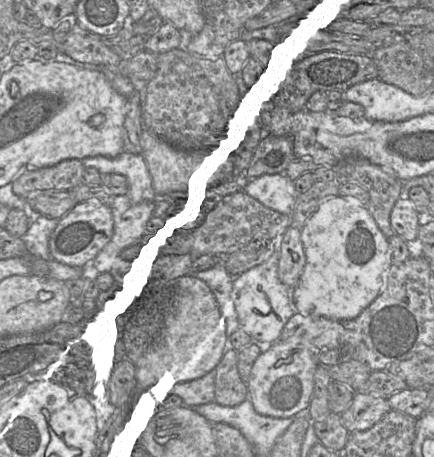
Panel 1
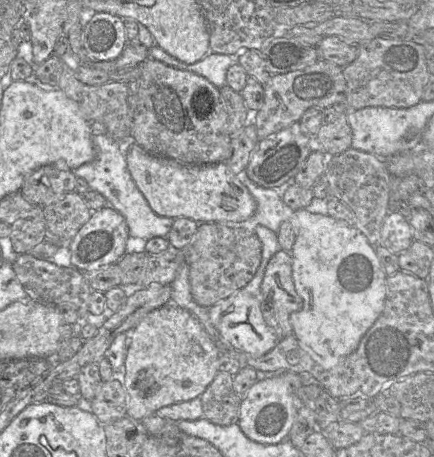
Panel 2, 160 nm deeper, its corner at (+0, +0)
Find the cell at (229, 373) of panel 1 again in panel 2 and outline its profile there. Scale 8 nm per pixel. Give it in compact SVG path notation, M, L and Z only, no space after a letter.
M218 371L201 395L203 416L217 425L238 423L241 401L234 389L234 376Z

